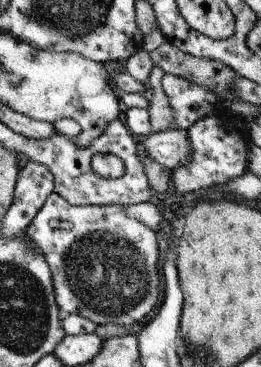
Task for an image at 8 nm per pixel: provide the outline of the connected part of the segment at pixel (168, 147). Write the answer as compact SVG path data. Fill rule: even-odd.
M171 129L141 138L142 152L171 172L192 161L191 139L187 131Z

